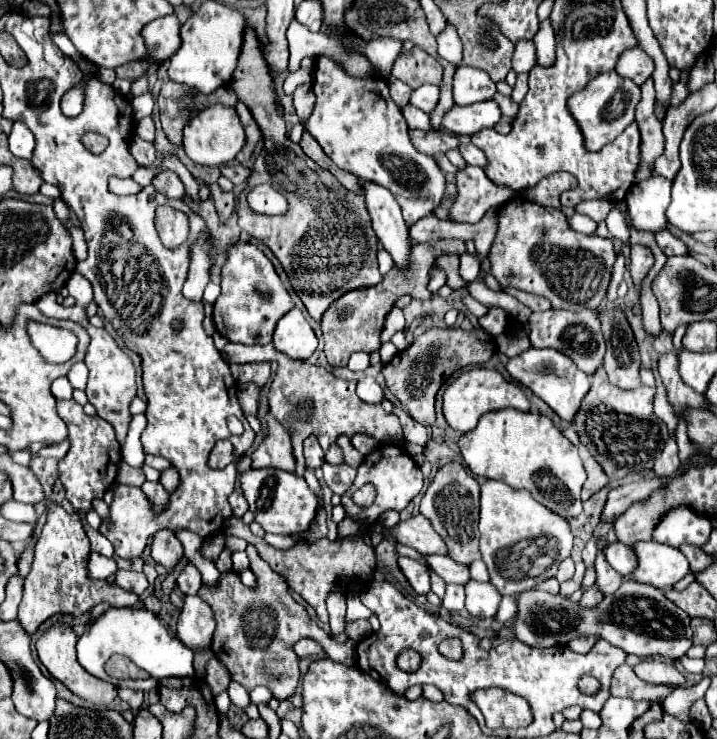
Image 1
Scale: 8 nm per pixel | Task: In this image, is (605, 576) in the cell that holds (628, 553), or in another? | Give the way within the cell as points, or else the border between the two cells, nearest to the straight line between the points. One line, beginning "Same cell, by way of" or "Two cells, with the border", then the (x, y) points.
Two cells, with the border (607, 544), (604, 548), (606, 560), (623, 578)

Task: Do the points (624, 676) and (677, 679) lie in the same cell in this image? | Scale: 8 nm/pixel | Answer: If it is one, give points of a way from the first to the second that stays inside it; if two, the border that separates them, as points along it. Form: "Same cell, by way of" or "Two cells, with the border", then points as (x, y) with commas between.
Two cells, with the border (633, 668), (634, 672), (636, 673), (636, 676), (638, 676), (638, 678), (641, 678), (643, 681), (652, 684), (666, 685), (672, 687)

